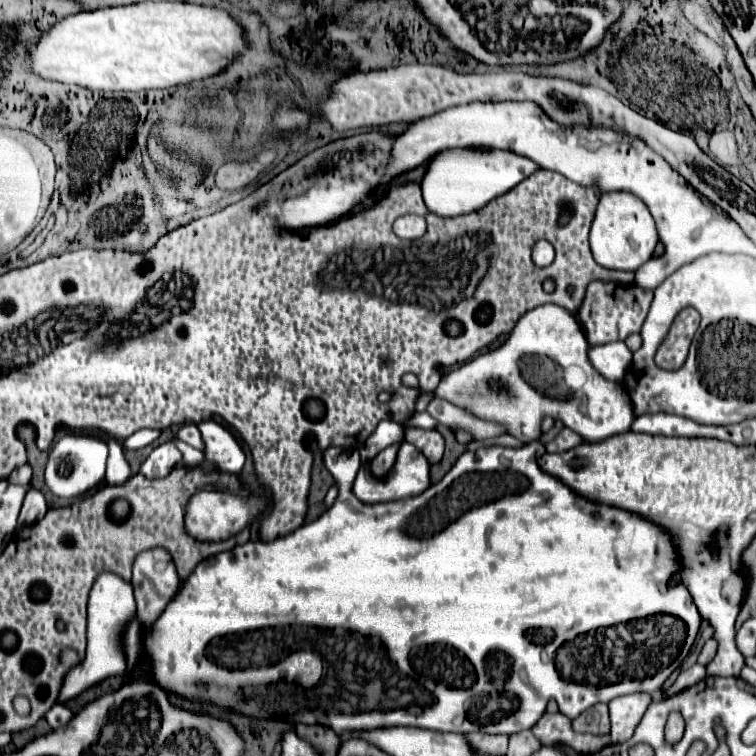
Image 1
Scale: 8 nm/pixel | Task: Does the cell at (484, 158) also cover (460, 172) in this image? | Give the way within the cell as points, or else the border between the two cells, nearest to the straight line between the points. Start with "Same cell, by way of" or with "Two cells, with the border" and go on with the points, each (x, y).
Same cell, by way of (472, 166)

